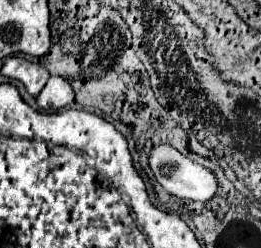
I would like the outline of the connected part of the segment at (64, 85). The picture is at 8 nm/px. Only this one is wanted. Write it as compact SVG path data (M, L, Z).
M57 75L51 77L47 81L47 85L43 87L43 91L37 95L37 105L45 111L61 109L73 101L75 101L75 93L73 93L69 81L63 77L57 77Z

